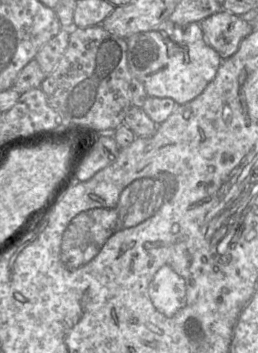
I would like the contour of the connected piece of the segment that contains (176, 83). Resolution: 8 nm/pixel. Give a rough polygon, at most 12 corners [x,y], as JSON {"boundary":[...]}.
{"boundary":[[199,23],[131,35],[127,62],[147,96],[198,97],[222,58]]}

